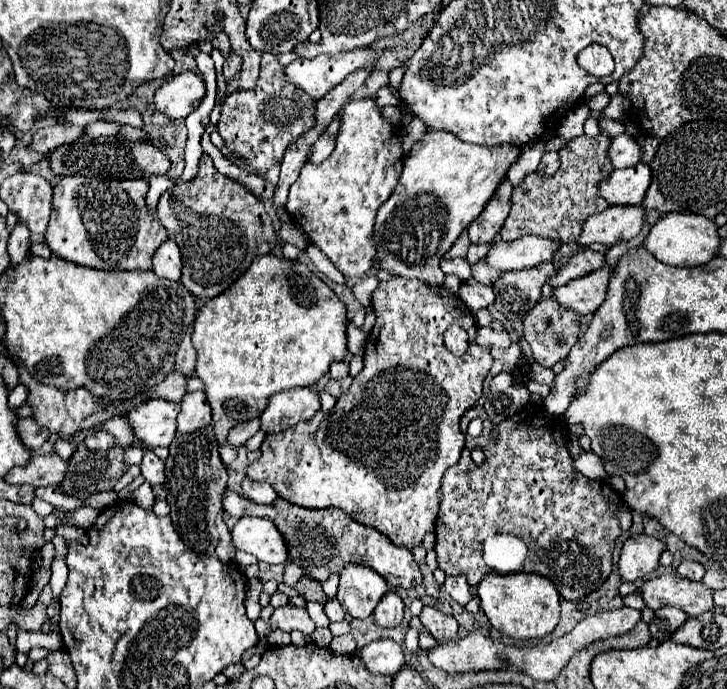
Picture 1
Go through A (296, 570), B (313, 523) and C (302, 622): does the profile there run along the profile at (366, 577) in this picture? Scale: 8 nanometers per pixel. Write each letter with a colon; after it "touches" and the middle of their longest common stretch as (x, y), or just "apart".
A: apart
B: touches (370, 568)
C: apart

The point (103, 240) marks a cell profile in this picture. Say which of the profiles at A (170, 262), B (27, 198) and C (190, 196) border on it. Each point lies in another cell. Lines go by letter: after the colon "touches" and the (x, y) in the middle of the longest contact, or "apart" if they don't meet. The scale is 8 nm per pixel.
A: touches (154, 253)
B: touches (50, 212)
C: touches (162, 224)

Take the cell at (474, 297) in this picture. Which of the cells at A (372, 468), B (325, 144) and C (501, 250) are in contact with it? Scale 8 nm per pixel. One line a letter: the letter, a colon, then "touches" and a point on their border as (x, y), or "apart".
A: touches (465, 304)
B: apart
C: apart

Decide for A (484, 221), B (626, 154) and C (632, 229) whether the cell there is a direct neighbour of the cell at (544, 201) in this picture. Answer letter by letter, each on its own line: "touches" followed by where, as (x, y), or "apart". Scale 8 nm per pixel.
A: touches (508, 213)
B: touches (609, 156)
C: touches (586, 219)

